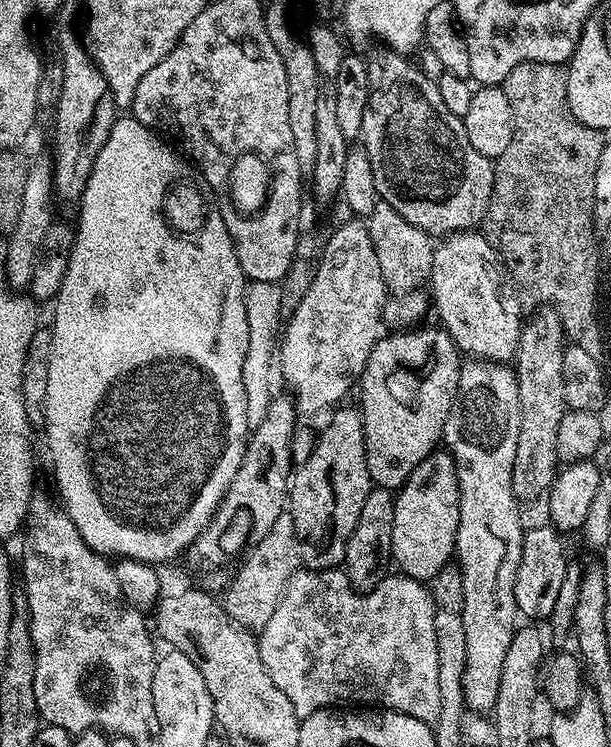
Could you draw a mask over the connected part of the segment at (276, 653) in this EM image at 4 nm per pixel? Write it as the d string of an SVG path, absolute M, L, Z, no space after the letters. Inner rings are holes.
M343 567L321 568L319 570L298 570L290 578L278 606L274 606L274 614L270 614L270 622L258 633L262 664L274 680L278 689L290 698L294 713L303 718L314 714L320 708L333 706L379 706L389 712L401 712L410 718L418 718L422 722L435 725L438 714L442 710L442 690L438 680L438 642L434 642L434 602L427 583L415 580L403 574L385 575L378 586L369 592L358 592L352 587Z

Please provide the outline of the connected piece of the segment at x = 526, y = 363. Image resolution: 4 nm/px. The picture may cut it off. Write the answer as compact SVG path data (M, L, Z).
M544 306L523 321L520 341L514 357L514 371L518 382L520 425L518 450L512 467L512 489L517 501L543 497L554 482L558 471L558 426L568 408L566 389L562 386L562 358L566 347L564 327L556 309Z

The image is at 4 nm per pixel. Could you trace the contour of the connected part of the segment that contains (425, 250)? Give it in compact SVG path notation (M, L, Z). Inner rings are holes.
M381 200L377 201L366 223L385 287L394 294L419 289L422 286L420 284L431 277L435 248L433 237L428 232L411 226L392 206Z

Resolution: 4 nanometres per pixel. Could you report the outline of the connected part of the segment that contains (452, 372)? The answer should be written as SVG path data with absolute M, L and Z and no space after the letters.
M412 326L407 330L392 330L389 334L381 335L377 340L374 350L370 350L370 358L364 367L364 373L360 375L358 381L358 392L360 388L360 401L358 407L364 418L364 445L366 446L366 466L370 470L370 478L373 485L377 488L387 488L389 490L399 490L404 487L404 483L410 478L410 474L414 470L414 466L418 466L418 462L422 462L431 454L437 451L438 445L441 443L444 435L444 423L450 414L450 406L452 400L456 397L456 387L458 386L458 374L462 363L462 353L457 348L456 343L450 338L450 334L444 331L443 327L424 328L425 326Z

